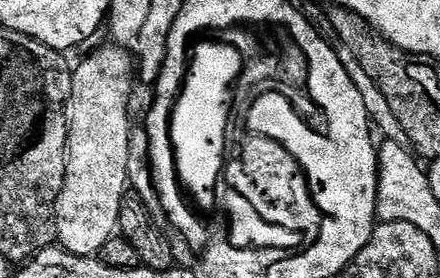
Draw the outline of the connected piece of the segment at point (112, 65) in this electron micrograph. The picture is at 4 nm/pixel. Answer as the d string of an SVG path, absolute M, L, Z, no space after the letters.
M107 44L101 50L96 50L84 63L75 67L72 75L72 101L68 103L68 175L64 181L64 187L60 193L60 202L56 205L56 236L59 245L72 254L77 254L83 258L90 258L99 255L103 246L111 238L117 237L118 227L120 225L120 209L122 200L126 191L129 189L128 184L128 153L130 152L130 136L134 129L132 118L128 115L128 109L132 106L132 74L134 78L134 58L125 47L115 44Z

